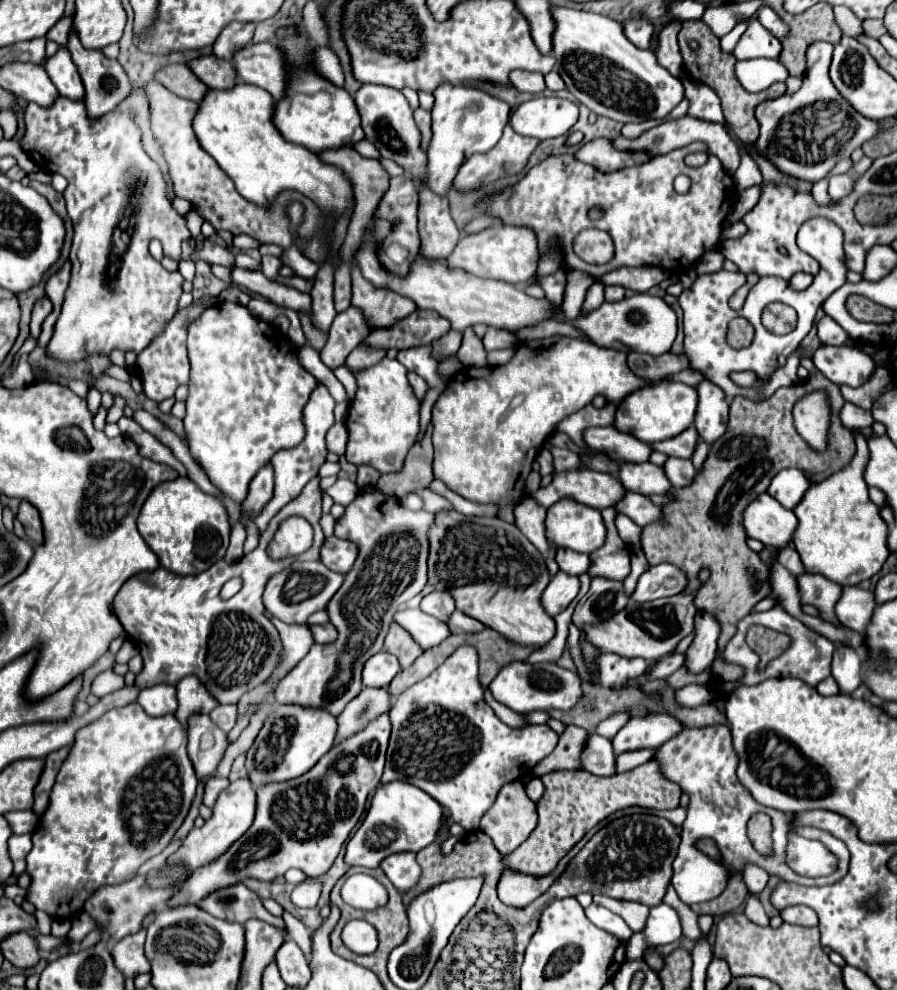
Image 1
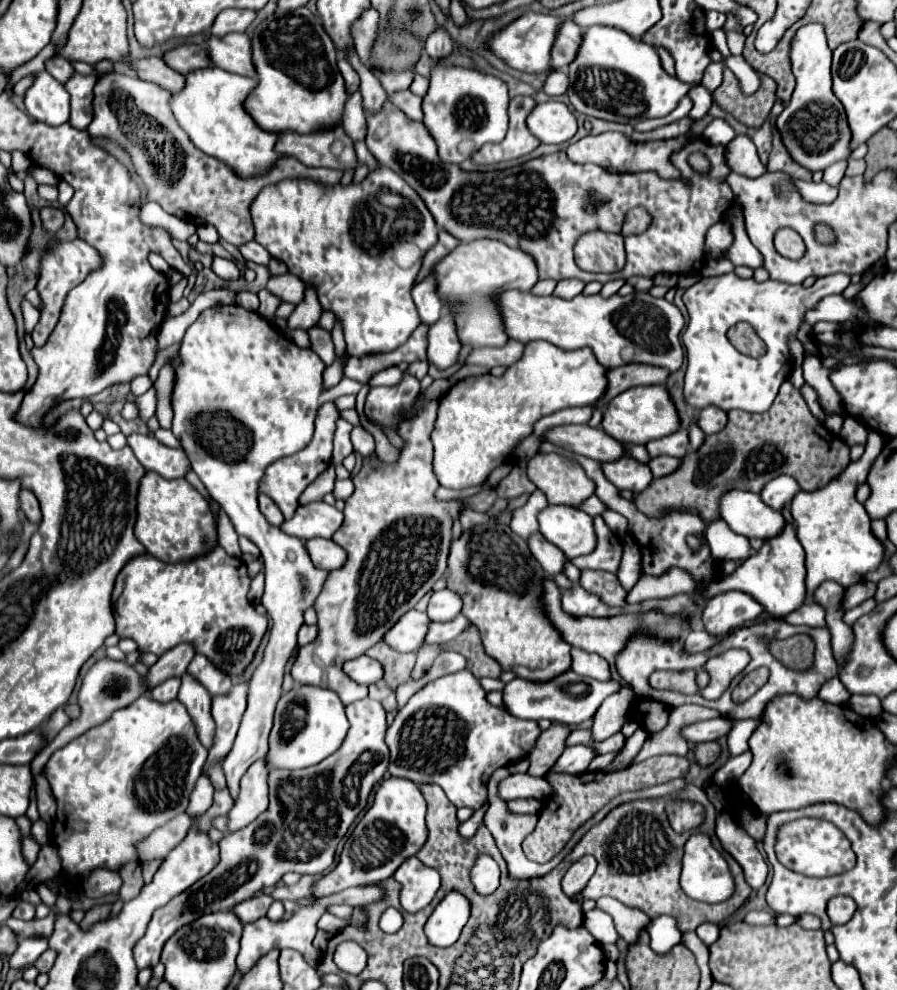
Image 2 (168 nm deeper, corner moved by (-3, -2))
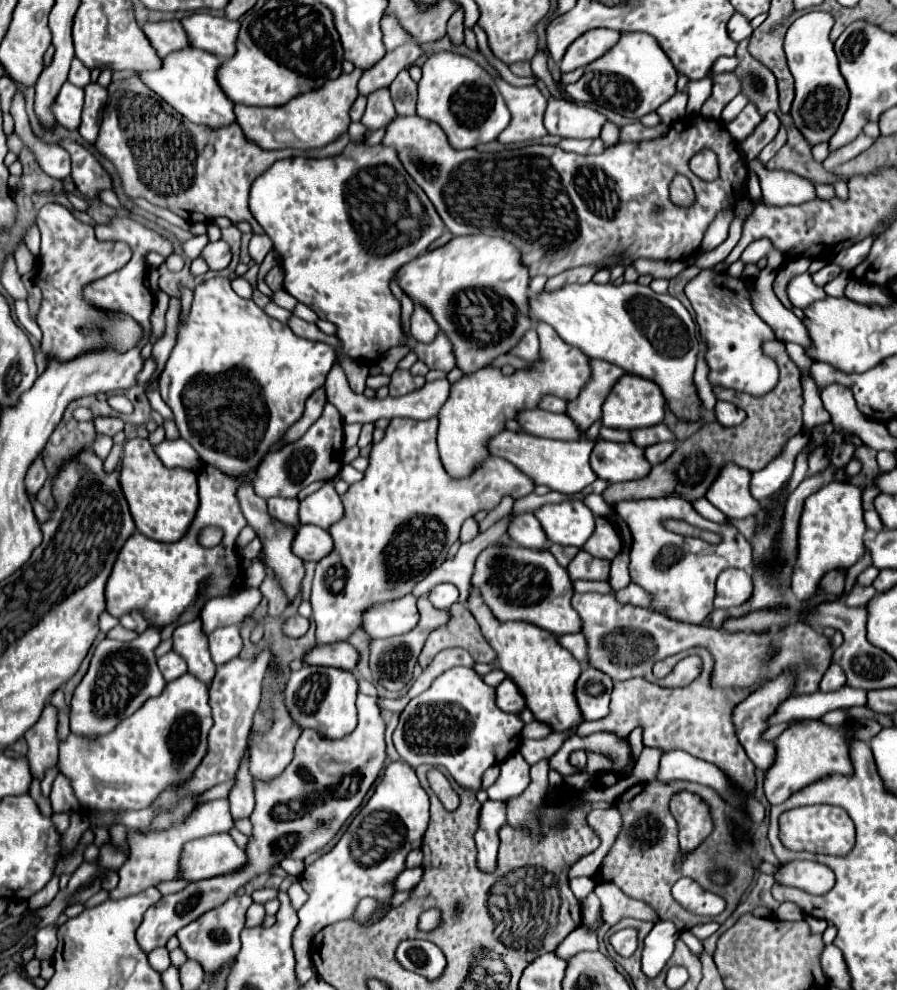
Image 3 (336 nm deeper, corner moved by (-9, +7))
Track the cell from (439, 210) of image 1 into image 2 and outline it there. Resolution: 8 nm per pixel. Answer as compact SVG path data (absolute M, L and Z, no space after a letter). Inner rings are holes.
M430 272L420 284L414 286L412 298L414 298L414 302L416 302L416 308L418 308L418 312L420 312L422 322L434 324L434 322L440 318L442 300L440 300L440 296L438 296L436 278L432 276L432 272Z

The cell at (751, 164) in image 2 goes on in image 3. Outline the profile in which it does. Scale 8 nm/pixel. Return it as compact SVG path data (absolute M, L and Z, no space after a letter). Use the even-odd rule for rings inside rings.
M748 103L730 123L726 123L726 129L730 131L730 135L736 139L736 141L742 141L746 139L754 127L762 121L762 115L758 113L756 105L754 103Z

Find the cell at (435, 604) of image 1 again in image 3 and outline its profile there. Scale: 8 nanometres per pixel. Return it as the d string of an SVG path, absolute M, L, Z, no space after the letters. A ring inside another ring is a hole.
M442 583L430 591L428 599L436 609L448 609L452 603L458 601L458 589L450 583Z

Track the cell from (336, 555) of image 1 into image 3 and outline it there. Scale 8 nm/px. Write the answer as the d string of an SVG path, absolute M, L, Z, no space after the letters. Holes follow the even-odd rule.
M300 525L294 541L292 541L292 553L298 555L302 561L318 561L322 555L328 555L332 549L330 533L316 527L316 525Z

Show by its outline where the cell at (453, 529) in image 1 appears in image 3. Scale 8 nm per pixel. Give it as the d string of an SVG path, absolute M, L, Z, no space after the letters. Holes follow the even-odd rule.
M474 589L466 607L476 617L484 639L496 649L498 667L516 683L534 719L548 725L552 733L576 729L584 721L574 695L576 681L582 673L582 667L570 655L570 651L566 651L564 647L558 647L558 641L552 633L532 627L530 623L498 623L498 619L490 615L490 609L482 603L482 597Z

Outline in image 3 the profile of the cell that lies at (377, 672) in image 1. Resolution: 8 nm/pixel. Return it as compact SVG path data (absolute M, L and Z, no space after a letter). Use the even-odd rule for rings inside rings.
M326 643L314 645L310 651L304 653L304 663L308 665L326 665L326 667L342 667L352 671L358 663L358 653L350 643Z

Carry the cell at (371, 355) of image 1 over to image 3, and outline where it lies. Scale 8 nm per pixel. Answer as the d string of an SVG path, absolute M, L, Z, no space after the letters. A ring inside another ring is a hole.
M394 371L388 387L390 387L392 397L400 397L400 395L408 395L408 393L424 387L424 383L426 383L424 377L414 377L408 371Z

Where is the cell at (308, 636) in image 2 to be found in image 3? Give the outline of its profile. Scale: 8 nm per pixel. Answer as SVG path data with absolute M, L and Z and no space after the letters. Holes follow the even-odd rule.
M292 615L282 623L282 631L288 637L302 637L308 631L308 619L300 617L300 615Z

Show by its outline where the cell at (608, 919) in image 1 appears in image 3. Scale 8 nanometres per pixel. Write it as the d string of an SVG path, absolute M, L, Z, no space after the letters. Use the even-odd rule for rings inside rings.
M590 893L584 901L582 901L582 923L590 925L594 923L594 919L600 919L598 911L600 911L600 899L596 897L596 893Z

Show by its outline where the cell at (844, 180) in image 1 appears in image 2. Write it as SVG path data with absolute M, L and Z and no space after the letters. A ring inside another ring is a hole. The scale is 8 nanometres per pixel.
M796 180L796 186L800 188L800 194L810 200L810 202L818 202L818 204L830 204L836 200L838 196L838 188L826 184L826 182L802 182L802 180Z

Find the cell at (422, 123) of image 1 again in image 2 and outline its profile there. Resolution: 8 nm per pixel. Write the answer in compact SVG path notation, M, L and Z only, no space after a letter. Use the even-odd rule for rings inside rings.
M404 90L404 92L396 92L392 94L392 102L398 104L398 108L412 120L424 120L424 112L422 112L422 98L414 96L412 92Z

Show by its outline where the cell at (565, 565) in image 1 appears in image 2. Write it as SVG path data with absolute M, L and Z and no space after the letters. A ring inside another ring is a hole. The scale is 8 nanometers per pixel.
M536 532L534 536L530 536L528 546L532 548L532 554L536 556L536 560L540 562L540 566L542 566L548 574L556 576L556 574L560 574L560 572L564 570L568 558L564 556L564 552L562 552L558 546L550 544L540 532Z

